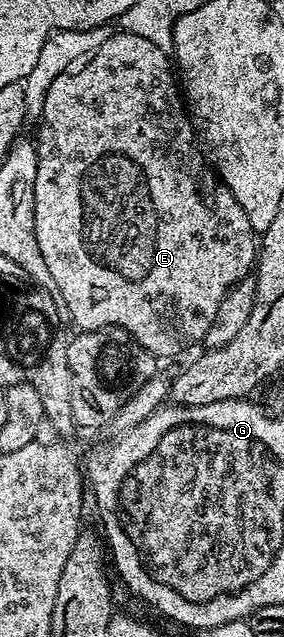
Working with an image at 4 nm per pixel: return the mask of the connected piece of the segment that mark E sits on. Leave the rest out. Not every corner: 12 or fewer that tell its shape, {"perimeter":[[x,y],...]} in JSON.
{"perimeter":[[168,52],[49,85],[37,245],[79,331],[205,337],[257,232]]}

